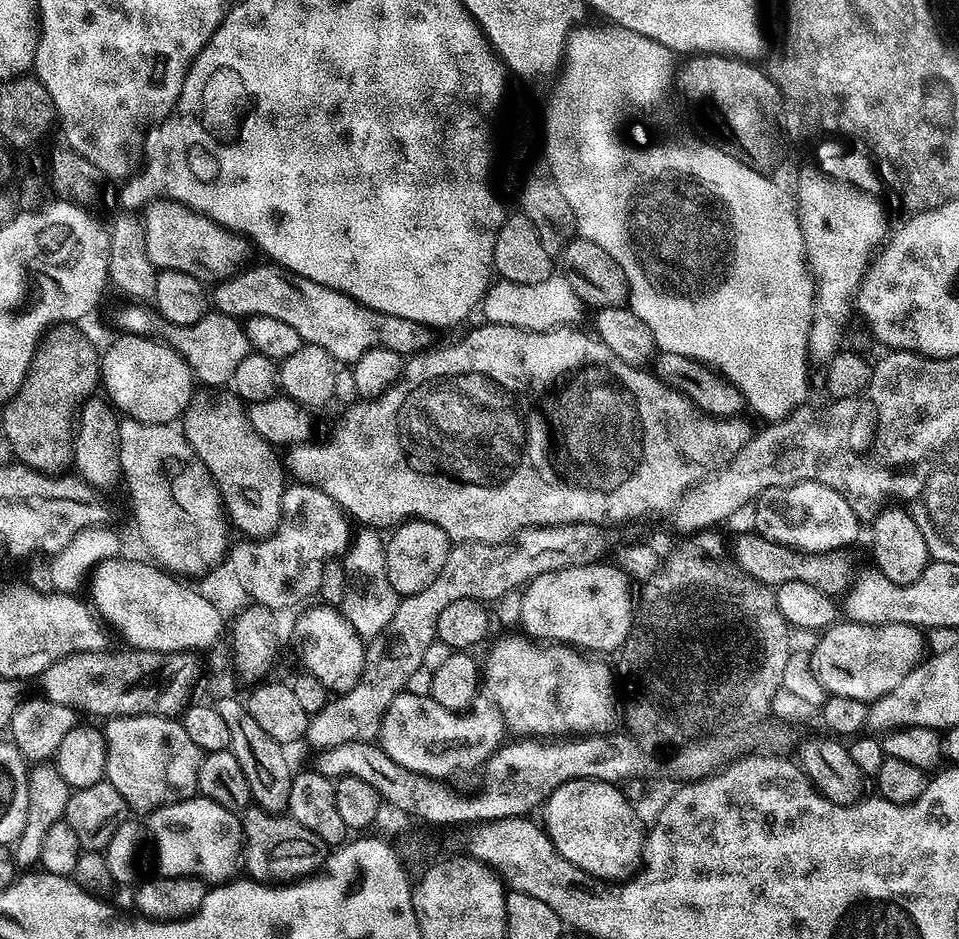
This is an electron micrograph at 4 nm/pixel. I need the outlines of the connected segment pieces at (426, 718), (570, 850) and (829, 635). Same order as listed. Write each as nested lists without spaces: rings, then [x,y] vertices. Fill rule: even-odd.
[[[413,690],[400,692],[390,702],[386,714],[380,723],[380,734],[378,737],[379,747],[384,749],[387,756],[395,756],[397,760],[407,764],[410,770],[423,772],[425,776],[433,778],[446,778],[455,768],[476,768],[480,763],[491,761],[492,755],[505,743],[506,723],[499,708],[487,706],[488,708],[473,707],[463,712],[452,712],[446,706],[438,706],[431,695],[419,696]]]
[[[571,780],[558,786],[544,801],[542,824],[562,858],[599,880],[620,882],[641,867],[644,854],[646,824],[632,808],[633,801],[616,784]]]
[[[837,622],[823,629],[819,636],[820,641],[810,648],[814,678],[825,688],[828,696],[869,702],[890,694],[890,690],[894,690],[894,686],[898,686],[898,682],[916,668],[926,650],[925,635],[921,629],[909,624]]]

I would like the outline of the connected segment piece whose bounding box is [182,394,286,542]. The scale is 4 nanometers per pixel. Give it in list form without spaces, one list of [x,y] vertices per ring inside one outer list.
[[[235,394],[228,396],[216,396],[209,404],[204,404],[200,409],[189,411],[182,424],[184,437],[198,458],[210,470],[212,480],[220,488],[220,497],[224,503],[224,511],[230,521],[231,527],[236,528],[245,537],[256,542],[265,538],[275,537],[279,532],[284,514],[284,490],[286,487],[286,468],[276,457],[277,449],[269,444],[267,440],[251,428],[248,421],[248,410],[244,401],[237,398]]]

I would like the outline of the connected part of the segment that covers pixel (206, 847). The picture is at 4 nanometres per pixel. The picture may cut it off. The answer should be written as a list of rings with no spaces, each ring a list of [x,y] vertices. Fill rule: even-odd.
[[[197,794],[147,813],[146,832],[156,843],[160,876],[197,876],[215,886],[227,884],[241,867],[244,831],[240,826],[240,816],[233,809],[218,806],[218,802],[205,796]]]

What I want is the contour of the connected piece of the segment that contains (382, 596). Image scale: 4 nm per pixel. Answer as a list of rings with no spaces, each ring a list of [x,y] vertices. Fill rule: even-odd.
[[[364,530],[360,538],[357,537],[355,544],[343,557],[344,576],[348,579],[348,593],[344,596],[342,611],[345,618],[354,621],[356,632],[361,638],[375,638],[383,632],[387,626],[390,614],[398,610],[401,597],[390,586],[390,578],[386,570],[386,554],[384,553],[386,544],[381,533],[376,530]],[[357,543],[357,544],[356,544]],[[356,608],[368,608],[368,620],[364,616],[356,617]],[[385,611],[385,612],[384,612]]]

